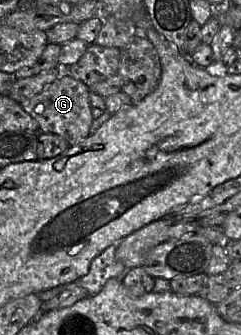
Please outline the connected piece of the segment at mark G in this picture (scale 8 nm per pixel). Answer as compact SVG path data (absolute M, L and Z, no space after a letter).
M62 72L54 82L46 86L40 93L19 104L38 122L40 132L59 135L72 146L90 135L89 129L94 119L89 96L88 86L68 73Z

